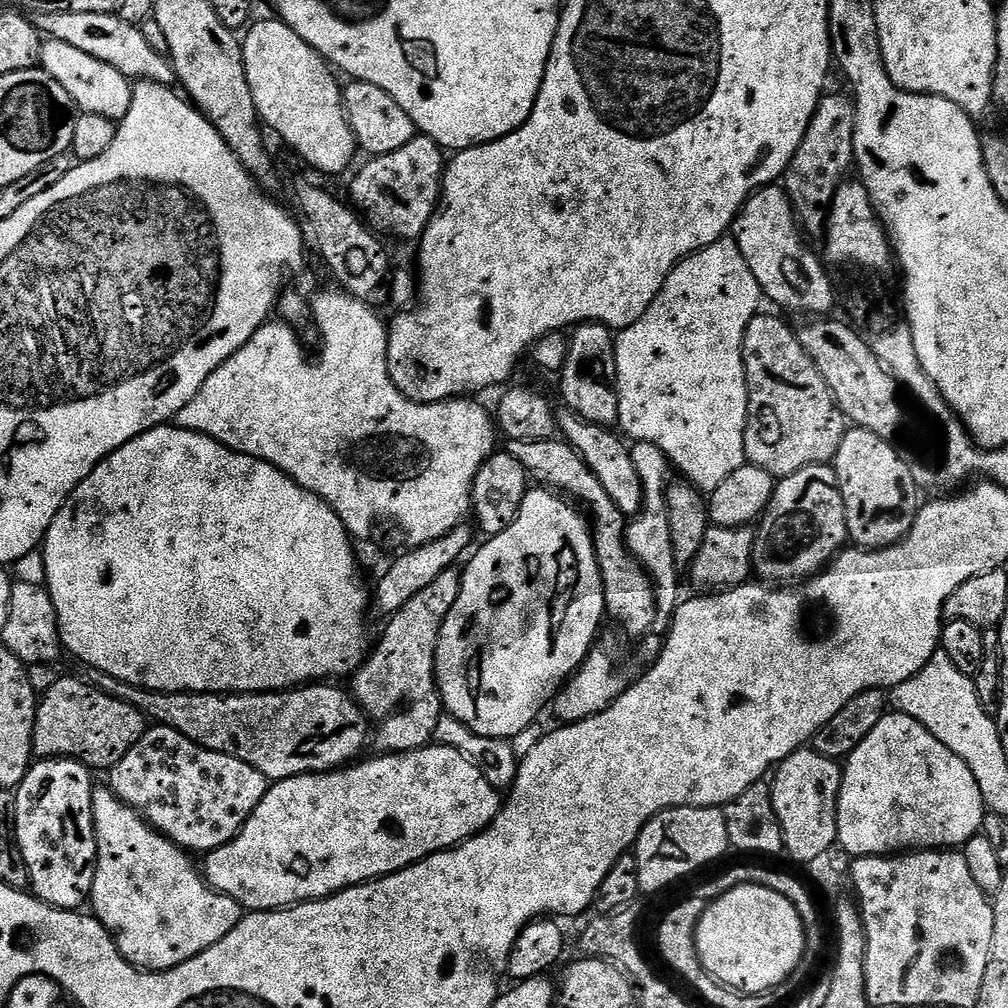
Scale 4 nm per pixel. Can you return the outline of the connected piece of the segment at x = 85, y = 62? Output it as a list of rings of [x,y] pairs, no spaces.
[[[49,39],[41,47],[39,67],[65,88],[66,94],[74,98],[81,113],[102,114],[102,118],[119,122],[130,110],[132,84],[129,77],[90,54],[82,54],[82,50],[74,50],[74,46],[68,46],[66,42]]]

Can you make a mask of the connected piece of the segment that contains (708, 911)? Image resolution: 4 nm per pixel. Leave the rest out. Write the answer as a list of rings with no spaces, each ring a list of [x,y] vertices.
[[[740,884],[734,890],[715,897],[704,909],[696,931],[696,949],[704,969],[735,992],[758,994],[772,992],[804,959],[804,923],[798,910],[782,894],[766,886]]]

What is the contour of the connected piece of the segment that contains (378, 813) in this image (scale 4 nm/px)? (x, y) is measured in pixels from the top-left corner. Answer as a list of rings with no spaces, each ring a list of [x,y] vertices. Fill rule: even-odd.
[[[433,742],[425,747],[416,748],[412,752],[376,754],[373,760],[368,760],[365,764],[360,763],[353,763],[343,770],[314,772],[307,776],[295,776],[275,781],[262,798],[262,802],[258,802],[254,814],[250,814],[250,818],[244,823],[237,836],[203,857],[202,875],[208,881],[208,885],[214,891],[237,900],[241,909],[248,912],[274,912],[310,900],[325,900],[327,896],[341,892],[343,888],[368,884],[371,880],[380,879],[381,876],[389,876],[398,870],[409,868],[411,864],[417,864],[435,852],[444,852],[447,848],[457,848],[463,840],[468,840],[471,836],[476,836],[488,828],[490,822],[494,822],[494,818],[500,812],[501,793],[494,786],[490,786],[490,782],[486,782],[486,778],[482,778],[482,770],[478,770],[478,766],[474,766],[469,760],[462,758],[462,754],[458,754],[458,750],[454,750],[450,746],[442,746]]]

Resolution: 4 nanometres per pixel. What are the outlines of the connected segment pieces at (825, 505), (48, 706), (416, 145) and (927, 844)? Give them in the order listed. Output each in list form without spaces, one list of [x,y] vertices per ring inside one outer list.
[[[812,464],[808,468],[783,477],[777,483],[768,503],[768,509],[760,517],[758,527],[755,529],[752,567],[761,581],[771,582],[776,586],[788,586],[824,571],[849,540],[846,510],[842,502],[840,480],[836,476],[836,469],[828,464]]]
[[[65,675],[39,697],[32,750],[40,758],[79,760],[92,770],[110,770],[126,758],[126,750],[130,750],[149,727],[149,721],[132,704],[106,694],[95,683],[83,684]]]
[[[413,135],[406,146],[390,154],[371,157],[352,180],[355,211],[377,233],[393,232],[400,240],[419,241],[440,206],[440,187],[444,181],[446,152],[428,136]]]
[[[892,710],[884,715],[882,722],[878,722],[878,726],[874,726],[874,730],[870,730],[870,734],[866,734],[866,738],[862,738],[859,746],[846,758],[840,777],[840,797],[836,803],[836,838],[839,847],[844,847],[852,858],[887,856],[900,854],[905,850],[956,850],[983,829],[985,815],[982,790],[978,790],[978,782],[974,782],[974,774],[970,774],[970,766],[966,766],[966,762],[962,762],[958,754],[942,746],[942,742],[938,742],[938,738],[934,738],[934,734],[930,734],[930,730],[926,730],[926,726],[919,724],[915,718],[908,716],[905,712]]]

